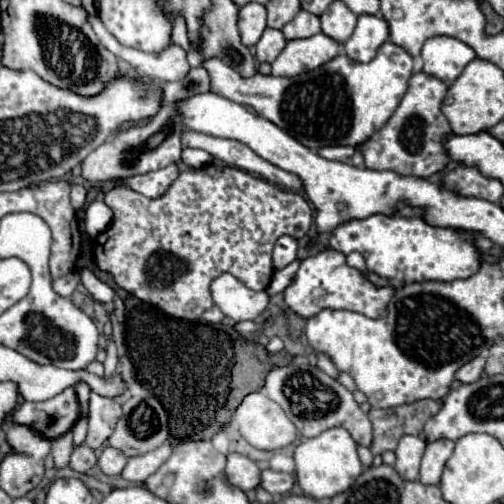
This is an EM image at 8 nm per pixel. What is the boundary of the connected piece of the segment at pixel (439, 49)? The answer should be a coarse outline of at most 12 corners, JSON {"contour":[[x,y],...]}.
{"contour":[[461,40],[423,44],[425,74],[453,84],[475,52]]}

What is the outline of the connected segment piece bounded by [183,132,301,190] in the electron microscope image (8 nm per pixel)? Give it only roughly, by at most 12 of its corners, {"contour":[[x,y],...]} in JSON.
{"contour":[[197,132],[183,146],[201,148],[225,164],[263,176],[283,188],[301,190],[297,176],[259,158],[237,140]]}

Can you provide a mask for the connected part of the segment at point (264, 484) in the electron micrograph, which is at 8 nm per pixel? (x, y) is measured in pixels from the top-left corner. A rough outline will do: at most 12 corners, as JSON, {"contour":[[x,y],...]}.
{"contour":[[261,470],[261,488],[285,496],[293,488],[293,476]]}

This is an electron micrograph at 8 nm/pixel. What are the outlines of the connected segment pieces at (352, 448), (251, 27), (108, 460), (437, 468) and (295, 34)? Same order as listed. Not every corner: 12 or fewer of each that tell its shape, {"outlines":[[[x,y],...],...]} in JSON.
{"outlines":[[[345,428],[297,444],[297,484],[315,500],[363,472]],[[249,2],[239,8],[239,32],[245,46],[259,42],[265,6]],[[107,446],[99,468],[109,476],[121,474],[127,456]],[[451,440],[427,442],[419,482],[439,484],[455,448]],[[301,10],[283,26],[287,40],[321,32],[319,16]]]}

